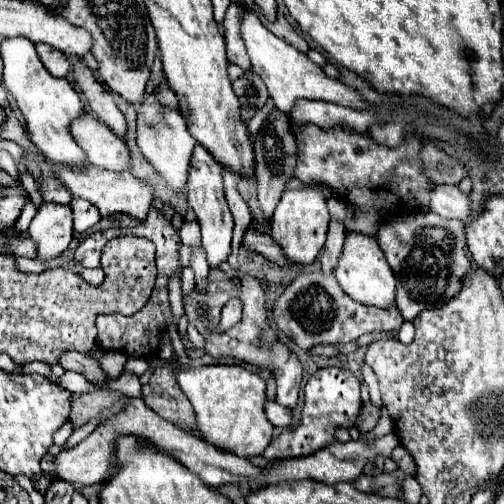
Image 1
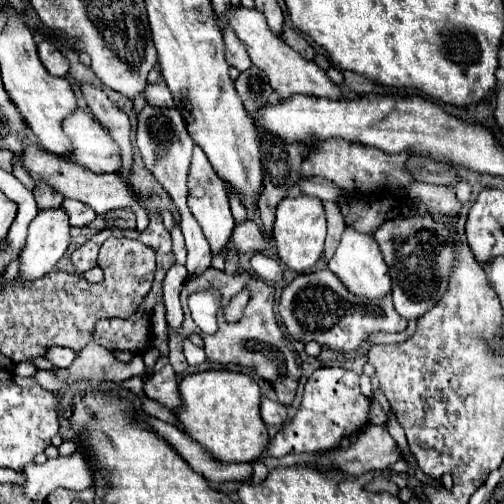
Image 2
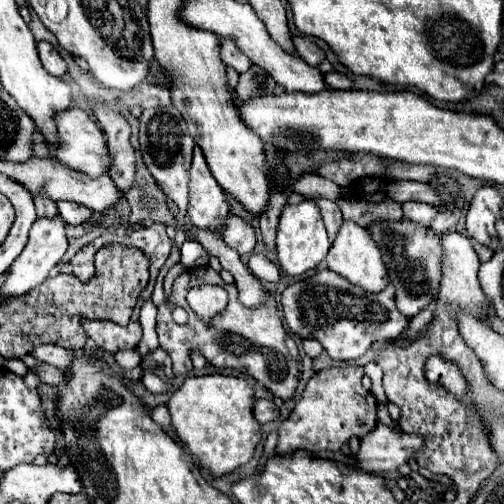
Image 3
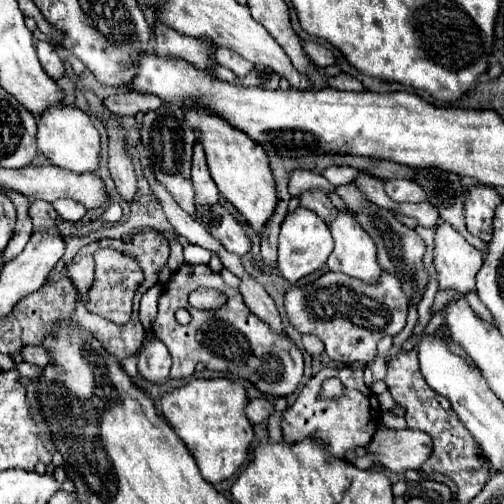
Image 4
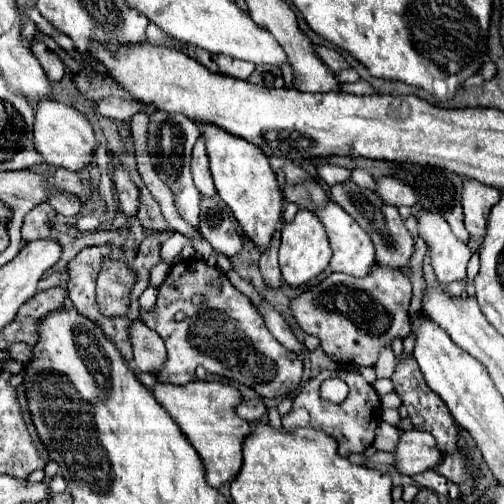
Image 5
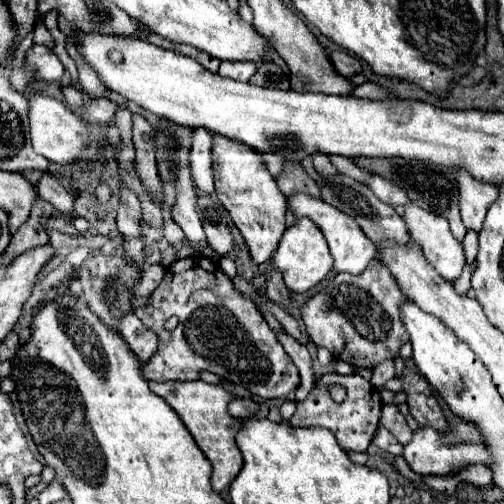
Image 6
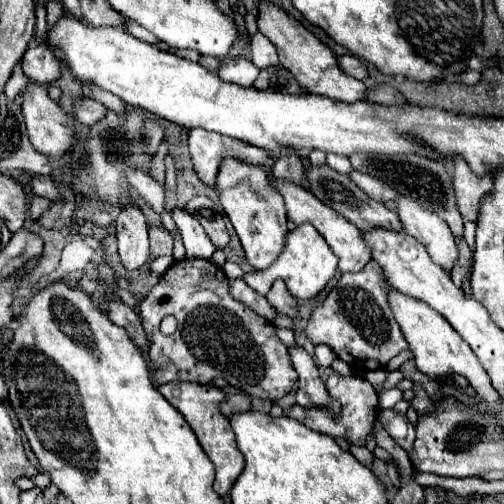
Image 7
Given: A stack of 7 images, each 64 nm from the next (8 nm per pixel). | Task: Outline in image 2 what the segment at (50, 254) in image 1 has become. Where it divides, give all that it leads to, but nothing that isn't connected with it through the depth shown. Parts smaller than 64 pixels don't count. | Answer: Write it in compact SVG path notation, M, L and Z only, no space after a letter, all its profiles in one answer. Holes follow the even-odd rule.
M64 208L40 210L28 228L28 242L20 254L22 266L20 266L18 278L24 282L30 282L30 280L38 280L44 274L52 272L56 268L56 262L66 254L68 244L70 244L70 224L68 224L66 210Z

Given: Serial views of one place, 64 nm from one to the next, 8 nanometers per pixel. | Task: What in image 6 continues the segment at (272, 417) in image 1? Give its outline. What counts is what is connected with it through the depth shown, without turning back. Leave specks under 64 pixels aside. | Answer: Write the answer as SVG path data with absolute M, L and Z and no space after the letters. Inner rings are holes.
M236 398L236 400L230 402L230 414L234 418L240 418L240 420L252 418L252 416L256 416L256 412L258 412L258 404L254 400L240 400L240 398Z

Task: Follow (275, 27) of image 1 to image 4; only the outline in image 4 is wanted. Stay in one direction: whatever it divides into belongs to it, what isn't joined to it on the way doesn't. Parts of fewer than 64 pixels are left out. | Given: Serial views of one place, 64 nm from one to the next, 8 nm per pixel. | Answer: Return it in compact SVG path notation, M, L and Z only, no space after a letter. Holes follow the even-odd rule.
M304 40L302 46L304 46L304 54L306 54L318 68L324 68L324 66L328 66L328 64L334 64L332 50L328 50L326 46L316 44L316 42L312 42L312 40Z

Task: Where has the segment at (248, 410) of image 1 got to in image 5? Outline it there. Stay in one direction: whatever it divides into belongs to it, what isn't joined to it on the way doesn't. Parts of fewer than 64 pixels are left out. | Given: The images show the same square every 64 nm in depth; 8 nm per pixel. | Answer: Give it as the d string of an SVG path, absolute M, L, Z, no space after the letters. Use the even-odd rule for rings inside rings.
M135 370L134 373L144 386L152 388L154 398L164 406L164 410L172 416L172 420L186 436L186 440L198 452L200 460L204 462L206 482L218 488L224 482L232 480L242 468L242 442L252 432L252 426L236 414L236 406L242 402L240 390L222 382L200 382L200 380L188 382L184 386L172 386L156 382L152 374L144 374L140 370Z

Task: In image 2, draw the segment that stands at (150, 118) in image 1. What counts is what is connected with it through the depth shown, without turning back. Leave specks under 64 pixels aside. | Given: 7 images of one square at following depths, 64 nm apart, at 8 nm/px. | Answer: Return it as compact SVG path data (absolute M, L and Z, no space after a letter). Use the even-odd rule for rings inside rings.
M144 106L138 112L138 136L136 136L136 146L142 152L146 168L158 178L158 182L170 192L174 198L174 204L184 210L186 208L186 196L188 196L188 168L190 168L190 158L192 158L192 148L194 140L186 132L186 124L176 108L154 108L154 106ZM180 212L182 220L180 220L180 228L182 234L186 238L186 250L188 250L188 262L186 268L190 272L190 276L202 274L204 268L210 266L212 254L208 252L208 244L204 244L204 236L200 232L200 226L196 224L192 212Z

